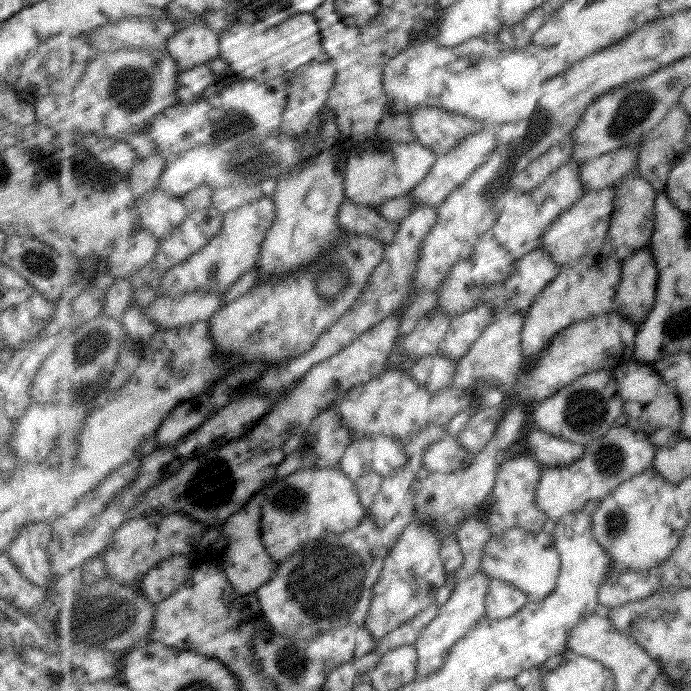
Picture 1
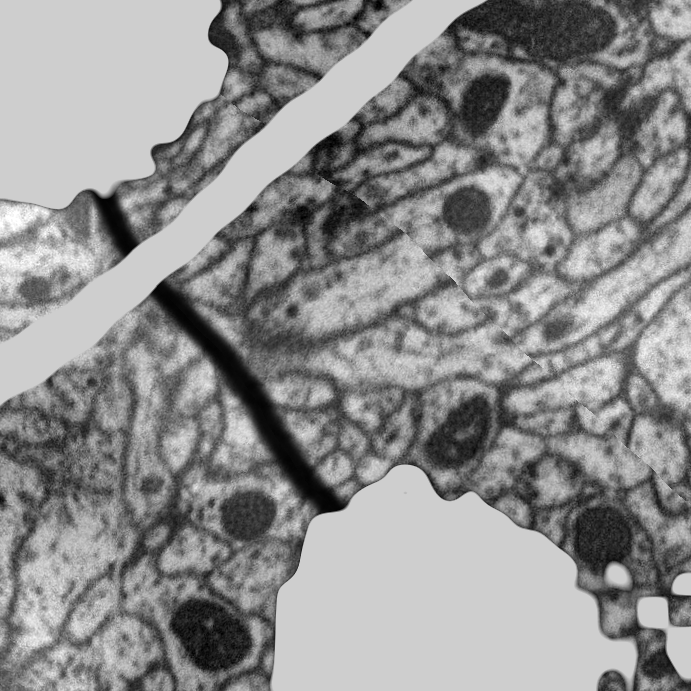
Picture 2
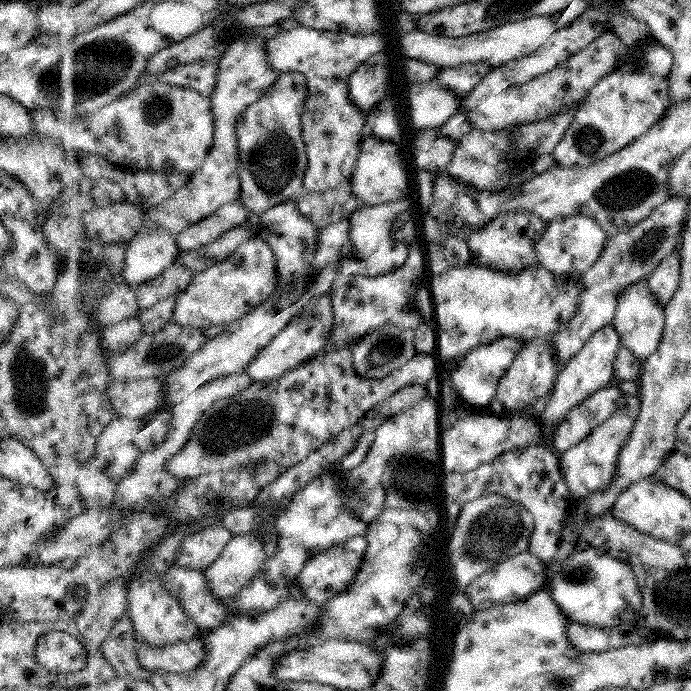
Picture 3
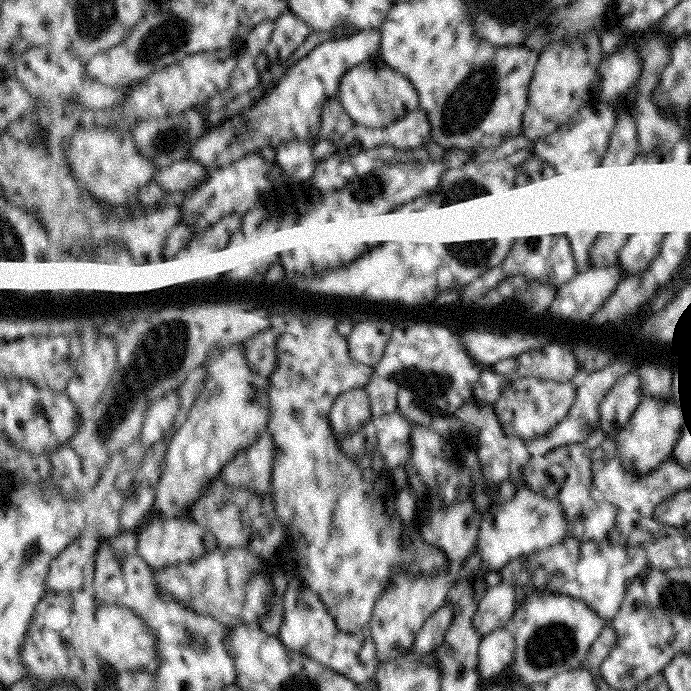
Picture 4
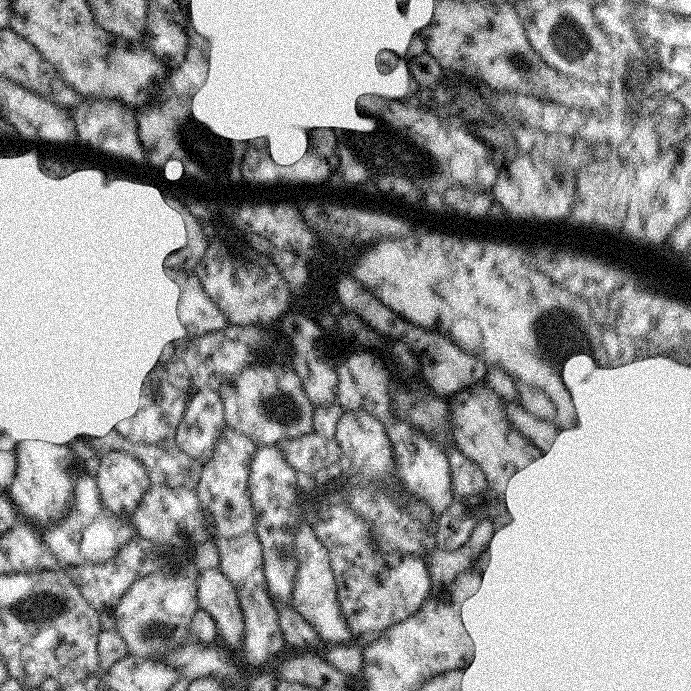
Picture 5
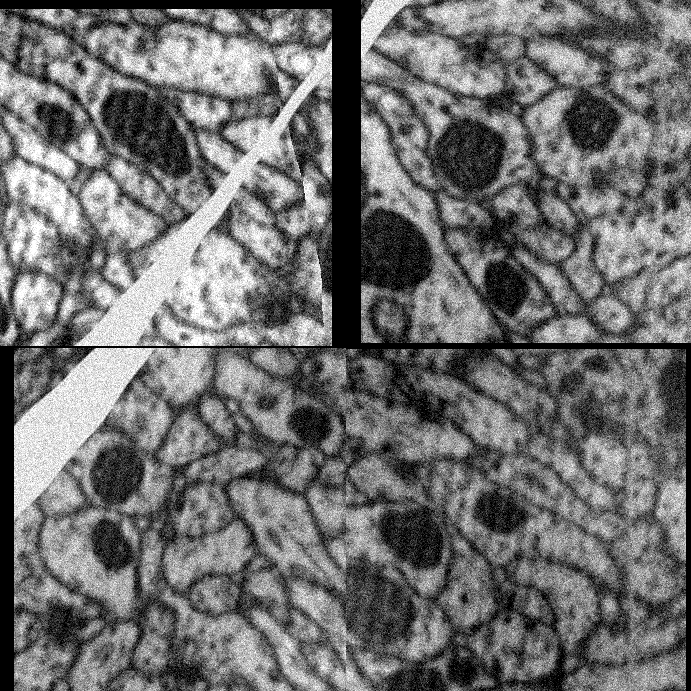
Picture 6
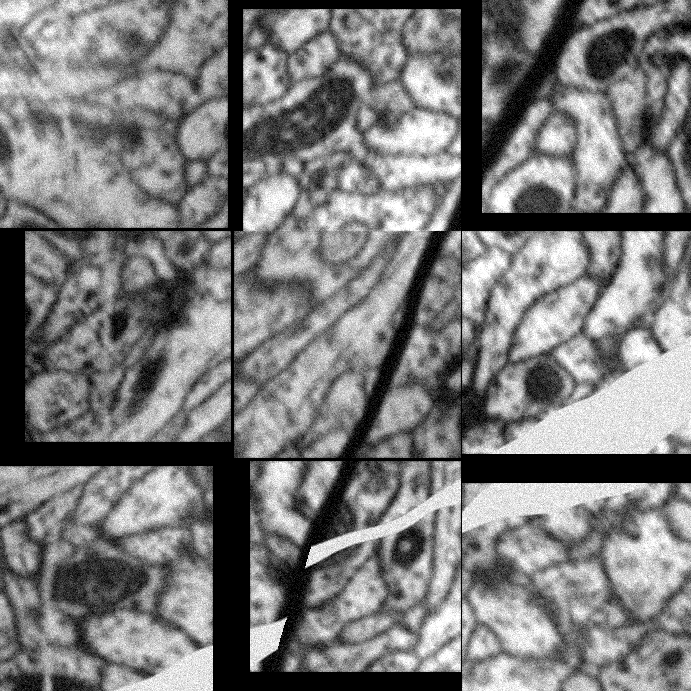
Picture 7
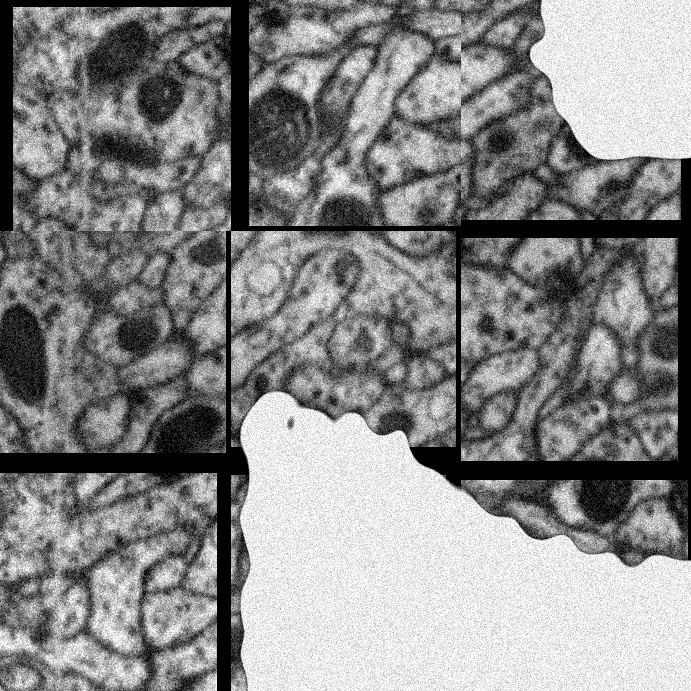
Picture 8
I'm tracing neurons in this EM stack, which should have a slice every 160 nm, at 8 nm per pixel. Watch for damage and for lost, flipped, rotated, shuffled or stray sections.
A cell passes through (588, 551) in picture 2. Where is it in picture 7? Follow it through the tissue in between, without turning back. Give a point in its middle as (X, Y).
(565, 519)

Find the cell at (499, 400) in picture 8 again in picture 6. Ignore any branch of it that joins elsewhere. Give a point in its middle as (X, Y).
(210, 410)

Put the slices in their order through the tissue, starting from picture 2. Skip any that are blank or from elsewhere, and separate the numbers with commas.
2, 4, 5, 7, 1, 6, 8, 3

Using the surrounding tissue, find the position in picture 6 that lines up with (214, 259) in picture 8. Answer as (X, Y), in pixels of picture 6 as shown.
(504, 299)

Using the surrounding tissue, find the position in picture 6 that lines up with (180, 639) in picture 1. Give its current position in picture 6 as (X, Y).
(522, 665)

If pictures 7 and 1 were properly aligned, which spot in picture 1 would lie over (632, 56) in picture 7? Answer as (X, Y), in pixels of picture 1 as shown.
(662, 106)

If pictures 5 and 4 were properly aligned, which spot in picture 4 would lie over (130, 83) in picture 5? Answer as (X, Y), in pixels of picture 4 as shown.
(539, 46)

